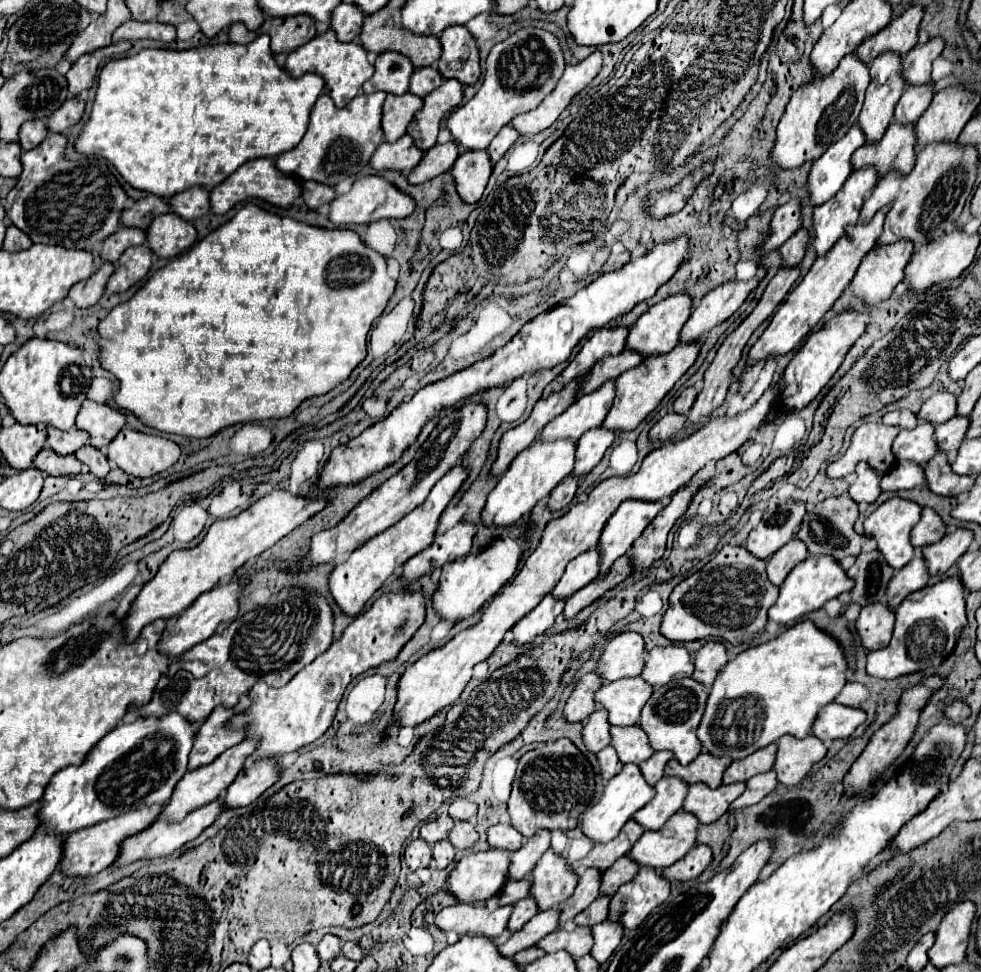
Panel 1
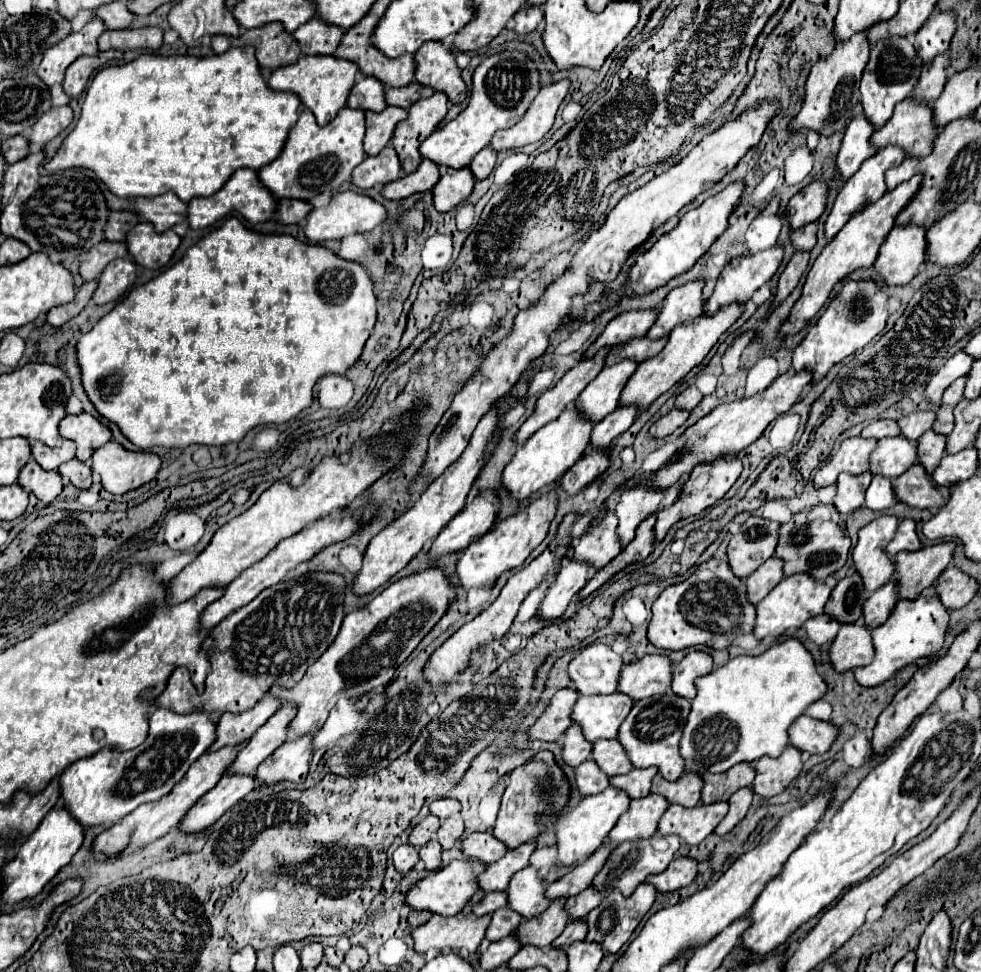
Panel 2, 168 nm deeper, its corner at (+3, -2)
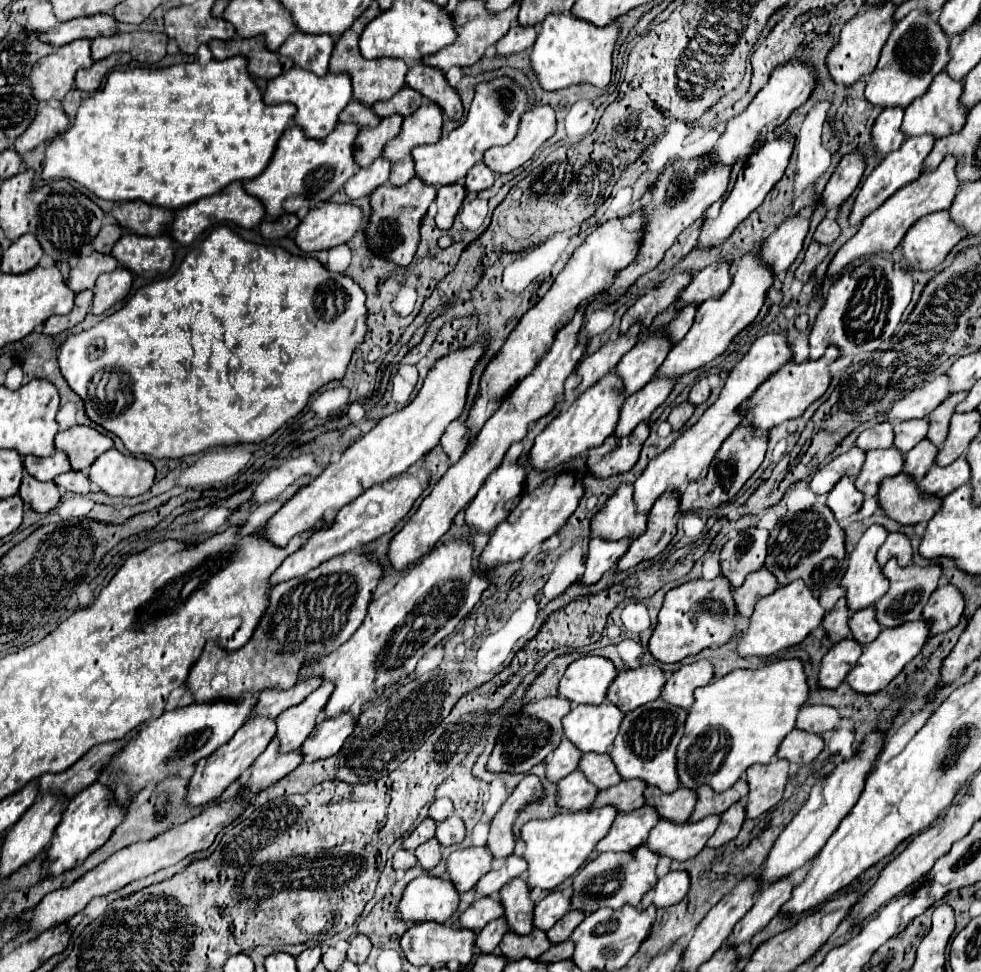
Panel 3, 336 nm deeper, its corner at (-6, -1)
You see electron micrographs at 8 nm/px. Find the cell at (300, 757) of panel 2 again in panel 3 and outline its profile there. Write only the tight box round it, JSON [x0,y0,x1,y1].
[300,712,356,760]

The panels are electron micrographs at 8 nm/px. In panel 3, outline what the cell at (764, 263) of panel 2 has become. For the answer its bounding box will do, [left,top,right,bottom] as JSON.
[760,216,810,276]

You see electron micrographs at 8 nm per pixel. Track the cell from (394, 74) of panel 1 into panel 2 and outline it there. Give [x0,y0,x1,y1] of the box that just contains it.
[349,77,387,111]

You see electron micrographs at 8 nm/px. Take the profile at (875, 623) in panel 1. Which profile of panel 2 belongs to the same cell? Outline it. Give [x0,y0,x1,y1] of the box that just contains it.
[831,623,875,671]

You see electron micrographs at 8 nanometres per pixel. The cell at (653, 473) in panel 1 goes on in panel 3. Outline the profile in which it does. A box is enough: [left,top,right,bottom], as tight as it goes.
[744,344,842,432]

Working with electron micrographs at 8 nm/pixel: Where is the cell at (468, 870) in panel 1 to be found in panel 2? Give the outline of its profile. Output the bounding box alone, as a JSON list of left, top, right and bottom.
[407,859,487,917]

